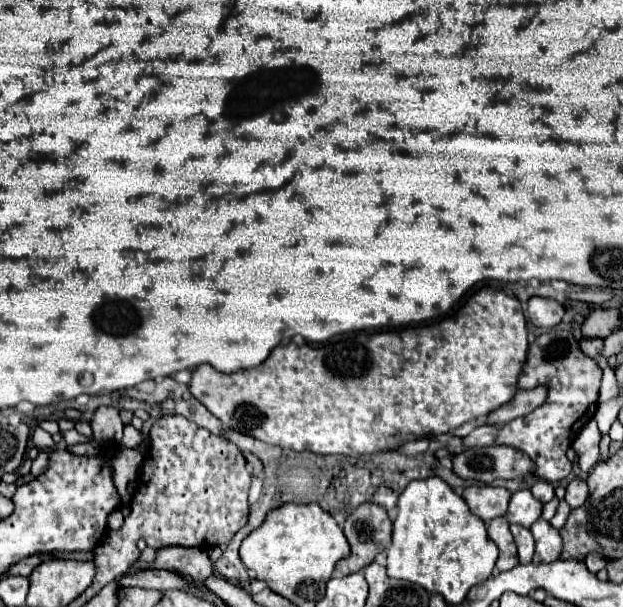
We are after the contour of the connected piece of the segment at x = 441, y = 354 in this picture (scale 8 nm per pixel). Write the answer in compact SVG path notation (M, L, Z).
M479 288L455 314L425 324L425 326L407 326L403 330L391 330L391 332L351 332L351 334L343 334L335 340L335 346L319 346L313 348L309 344L297 346L295 342L289 344L281 344L277 346L271 356L257 368L249 368L249 370L239 370L233 374L221 374L215 368L211 368L209 364L201 364L199 368L193 370L193 378L189 382L189 392L213 414L217 416L225 428L237 430L241 434L247 434L251 438L257 438L261 442L273 444L273 446L281 446L281 448L291 448L297 452L309 450L319 455L330 454L347 454L347 456L361 456L361 454L375 454L375 452L385 452L391 450L395 444L405 444L409 440L419 440L419 438L429 438L429 436L439 436L445 434L469 420L487 416L489 412L493 412L495 408L507 404L515 392L517 392L517 378L521 374L523 362L525 362L525 354L527 354L527 322L523 316L523 308L521 302L513 296L507 296L505 292L497 292L491 288Z

